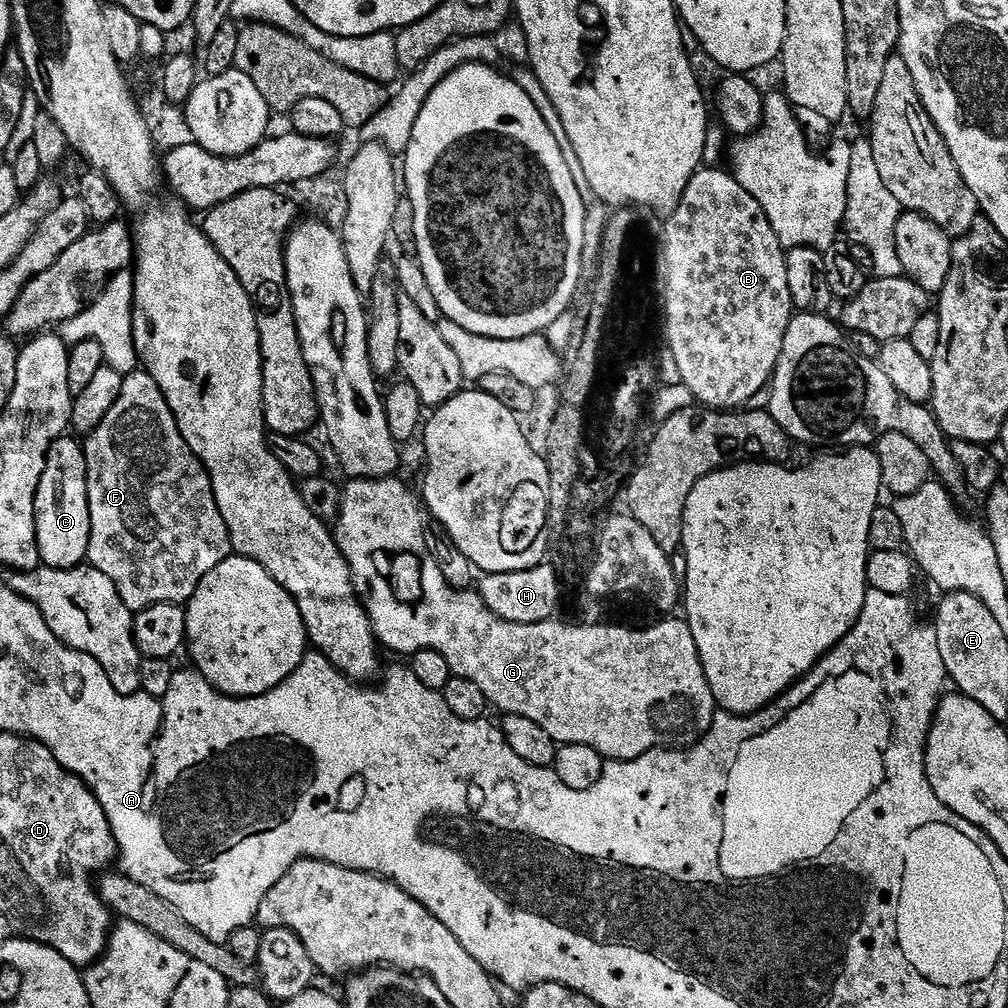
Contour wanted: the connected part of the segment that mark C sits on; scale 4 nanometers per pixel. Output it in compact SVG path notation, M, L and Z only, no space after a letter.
M65 434L50 446L46 470L36 495L36 533L40 562L45 568L79 568L88 559L90 546L90 506L88 467L83 443Z

